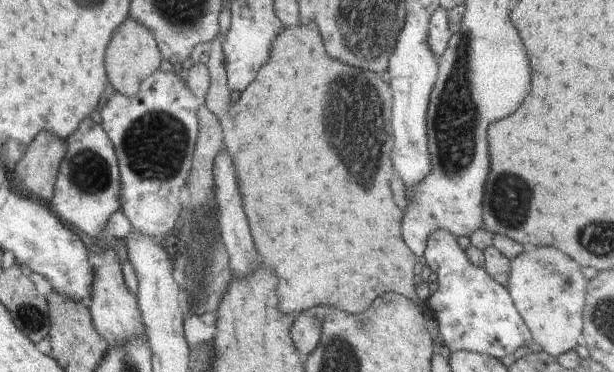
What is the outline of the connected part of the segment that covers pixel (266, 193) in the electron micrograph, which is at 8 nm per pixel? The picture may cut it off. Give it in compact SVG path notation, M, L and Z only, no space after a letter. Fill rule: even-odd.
M310 21L308 24L299 24L296 27L288 27L288 29L283 28L278 33L278 37L270 49L270 59L258 71L252 84L240 93L236 102L231 101L231 90L227 85L220 39L212 39L208 51L210 53L208 53L206 67L209 72L210 84L203 103L213 115L216 115L222 129L225 150L230 151L230 155L234 157L234 167L238 173L238 185L240 185L240 193L242 193L242 201L244 201L244 211L248 215L252 237L254 237L254 243L258 245L258 253L262 253L264 265L274 269L278 275L278 287L276 287L278 309L282 309L282 313L296 313L296 311L312 309L316 305L332 305L332 307L338 307L346 313L362 313L372 305L372 301L376 297L380 297L385 292L394 291L394 293L406 297L408 301L412 301L418 309L427 312L428 308L425 303L416 294L418 277L414 274L414 267L416 267L415 264L419 259L406 247L406 243L400 237L403 212L396 206L394 197L392 197L392 189L390 189L390 175L394 175L392 173L394 171L392 161L390 161L394 137L392 137L392 127L390 127L393 97L388 83L383 81L381 75L378 77L372 71L358 71L356 67L344 65L344 63L328 57L324 51L317 24L314 21Z

